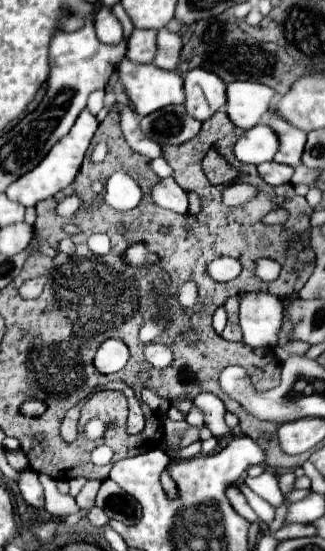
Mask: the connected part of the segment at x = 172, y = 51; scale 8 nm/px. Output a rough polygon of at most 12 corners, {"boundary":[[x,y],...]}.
{"boundary":[[158,31],[154,65],[174,71],[182,49],[178,33]]}

